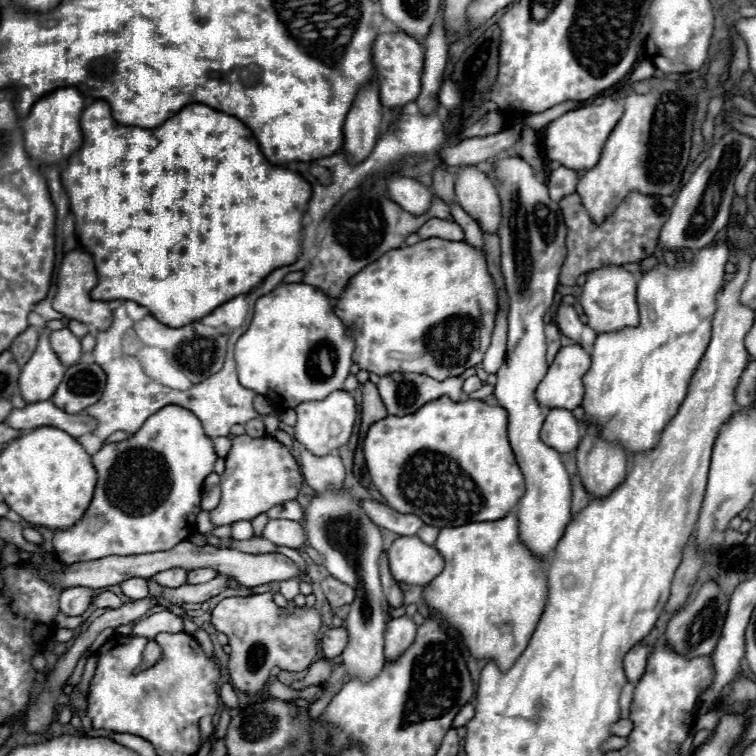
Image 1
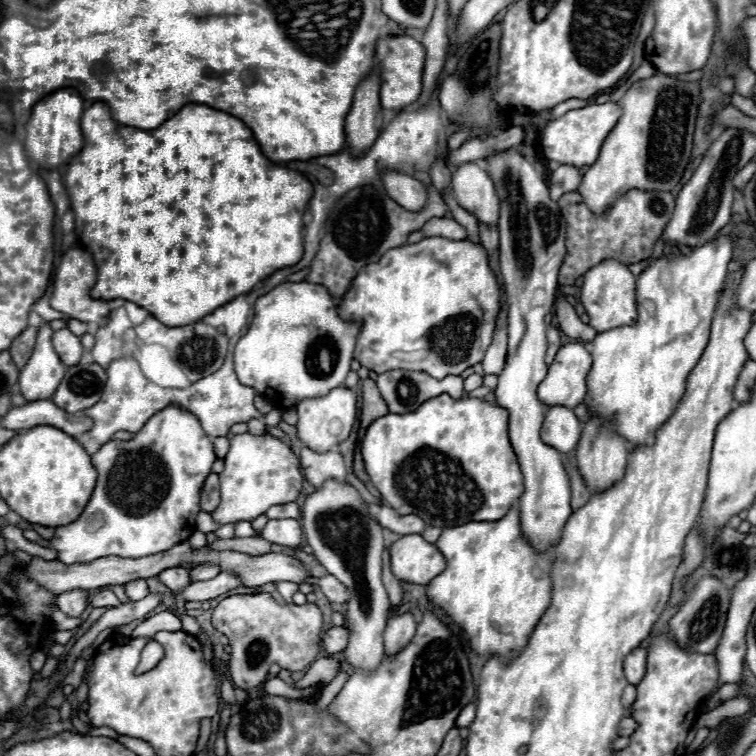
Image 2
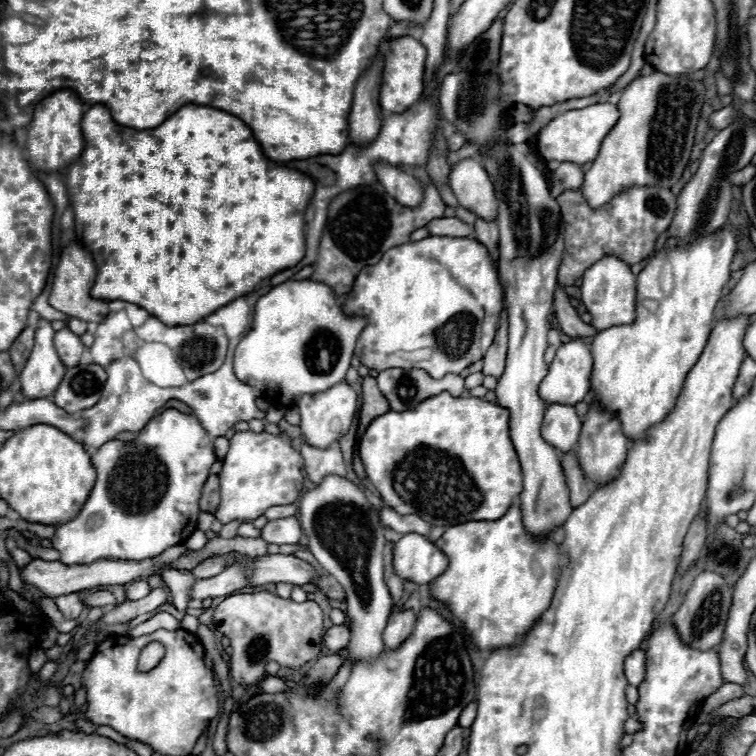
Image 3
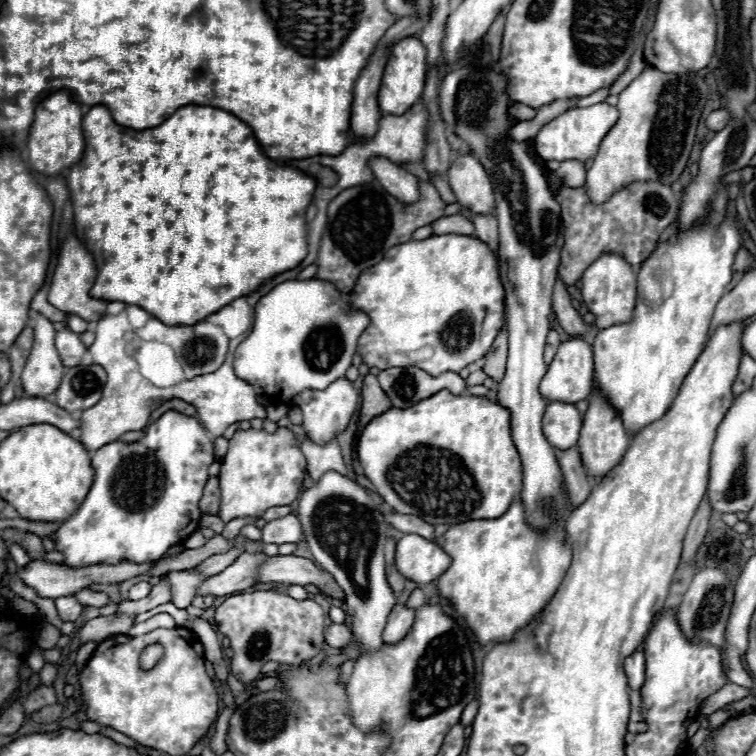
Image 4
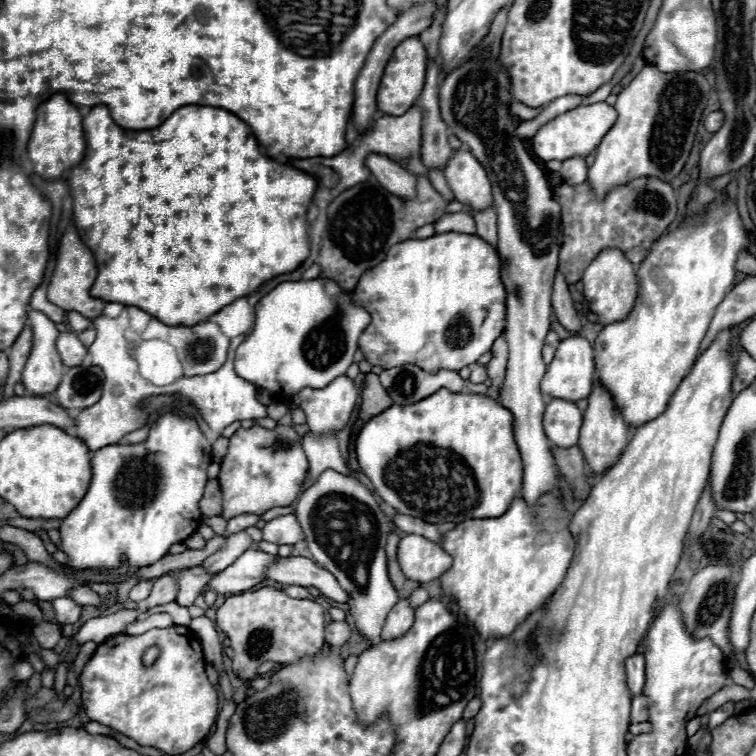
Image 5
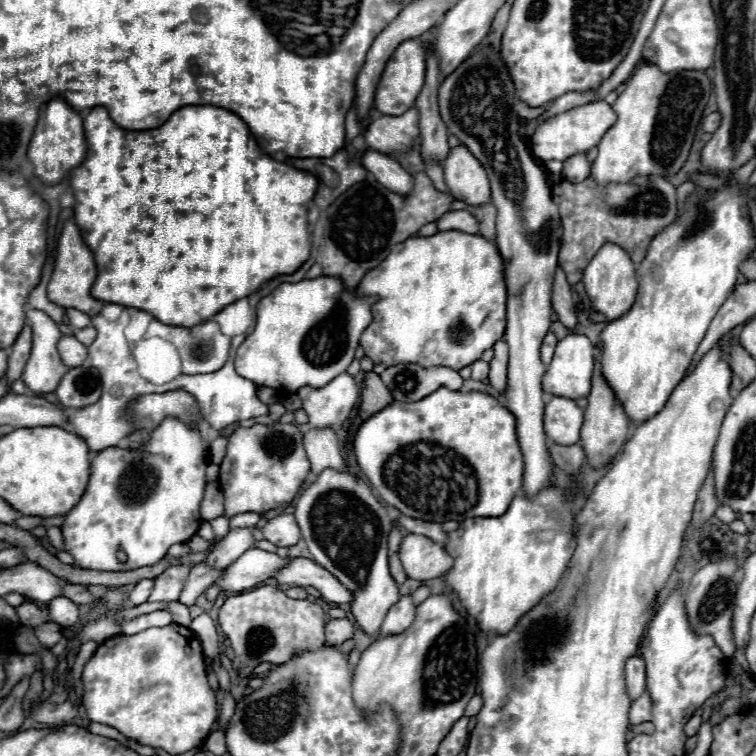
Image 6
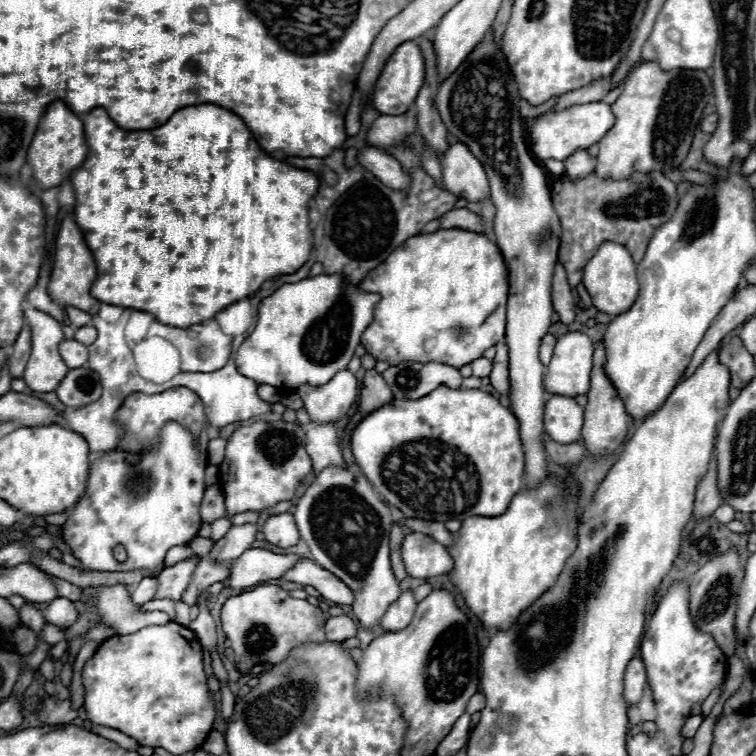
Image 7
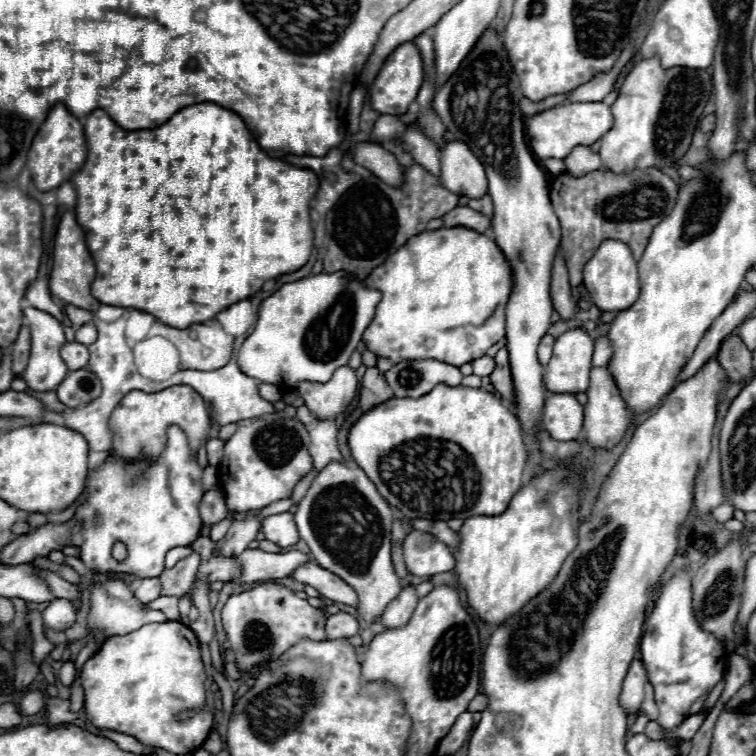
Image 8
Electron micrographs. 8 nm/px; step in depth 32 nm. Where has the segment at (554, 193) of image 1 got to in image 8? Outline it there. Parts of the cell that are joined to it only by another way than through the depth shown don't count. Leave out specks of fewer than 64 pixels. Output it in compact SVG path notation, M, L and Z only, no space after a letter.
M576 146L564 158L564 164L570 174L588 174L590 170L598 170L602 166L602 158L592 150L592 146Z

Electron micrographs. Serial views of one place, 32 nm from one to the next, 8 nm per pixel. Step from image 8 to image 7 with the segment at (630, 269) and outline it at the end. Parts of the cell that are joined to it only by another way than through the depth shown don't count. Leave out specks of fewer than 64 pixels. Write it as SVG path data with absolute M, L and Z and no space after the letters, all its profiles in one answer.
M604 242L598 252L592 256L592 260L584 266L584 286L592 296L594 306L600 312L606 312L610 316L618 316L626 312L636 296L638 296L638 276L636 276L636 264L624 244L618 242Z

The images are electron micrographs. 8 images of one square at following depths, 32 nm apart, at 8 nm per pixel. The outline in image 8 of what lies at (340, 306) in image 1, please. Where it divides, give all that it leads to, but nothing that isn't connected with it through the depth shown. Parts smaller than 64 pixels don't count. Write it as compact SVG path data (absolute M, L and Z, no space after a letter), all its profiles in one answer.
M464 226L420 232L386 258L384 274L382 266L374 268L372 274L364 284L380 290L384 298L378 302L376 316L362 340L376 356L390 358L392 362L434 358L452 366L462 366L484 356L488 348L504 338L504 308L514 286L512 268L496 242L486 234Z

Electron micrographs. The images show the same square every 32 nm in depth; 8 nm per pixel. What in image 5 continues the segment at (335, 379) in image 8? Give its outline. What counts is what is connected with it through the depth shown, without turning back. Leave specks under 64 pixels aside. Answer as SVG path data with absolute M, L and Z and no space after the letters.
M338 376L326 388L300 390L298 398L300 408L306 412L306 424L310 430L314 434L326 434L344 428L356 406L358 390L354 380L348 376Z

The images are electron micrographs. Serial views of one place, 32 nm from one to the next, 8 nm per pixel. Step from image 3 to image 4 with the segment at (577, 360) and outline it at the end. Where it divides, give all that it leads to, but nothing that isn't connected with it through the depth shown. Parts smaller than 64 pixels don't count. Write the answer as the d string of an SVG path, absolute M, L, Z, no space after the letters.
M570 338L560 344L552 364L548 366L546 376L540 382L540 394L548 400L560 402L580 402L590 396L594 380L594 362L592 362L592 346L584 338Z

